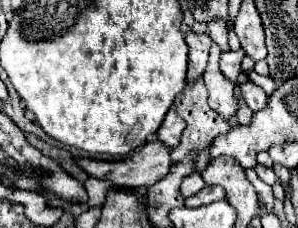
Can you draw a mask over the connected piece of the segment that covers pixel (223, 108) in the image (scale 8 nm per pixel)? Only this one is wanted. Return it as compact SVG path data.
M213 44L203 78L205 78L207 90L209 90L211 108L227 120L229 116L233 116L237 112L237 102L233 96L233 82L229 78L225 78L223 72L219 70L219 54L221 54L221 48L217 44Z

